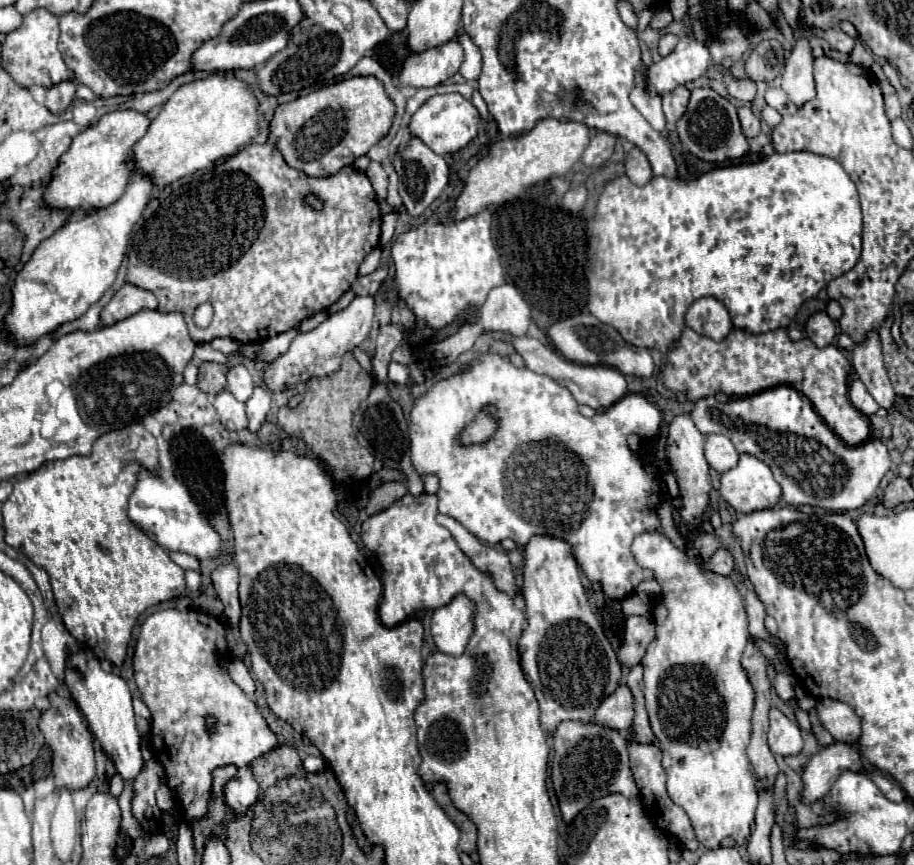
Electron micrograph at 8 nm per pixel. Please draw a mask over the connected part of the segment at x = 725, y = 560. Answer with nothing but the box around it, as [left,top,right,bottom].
[704,547,733,577]

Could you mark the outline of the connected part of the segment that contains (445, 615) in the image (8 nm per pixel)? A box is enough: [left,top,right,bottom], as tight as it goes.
[431,593,475,655]

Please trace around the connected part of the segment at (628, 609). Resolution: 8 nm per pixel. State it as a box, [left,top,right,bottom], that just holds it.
[623,595,651,615]

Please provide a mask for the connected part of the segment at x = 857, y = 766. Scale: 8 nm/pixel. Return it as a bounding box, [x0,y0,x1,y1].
[801,743,861,805]

